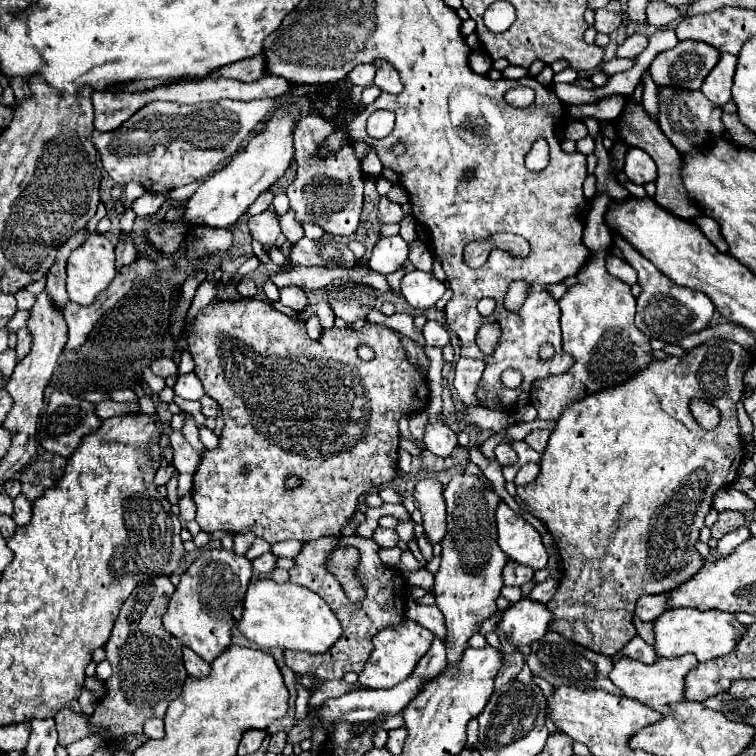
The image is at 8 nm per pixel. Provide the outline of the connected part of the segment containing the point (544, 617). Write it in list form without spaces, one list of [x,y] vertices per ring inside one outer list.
[[[521,598],[509,610],[505,610],[499,626],[507,634],[511,646],[533,644],[543,638],[553,622],[553,614],[547,612],[547,606],[531,598]]]

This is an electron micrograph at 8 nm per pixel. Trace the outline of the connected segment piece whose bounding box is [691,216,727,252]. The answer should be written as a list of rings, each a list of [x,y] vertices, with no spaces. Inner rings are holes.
[[[695,216],[695,218],[691,218],[691,222],[699,226],[699,230],[711,240],[711,244],[715,244],[715,248],[719,252],[727,252],[727,244],[725,244],[725,240],[723,240],[723,236],[721,236],[719,226],[715,224],[715,220],[711,220],[707,216]]]

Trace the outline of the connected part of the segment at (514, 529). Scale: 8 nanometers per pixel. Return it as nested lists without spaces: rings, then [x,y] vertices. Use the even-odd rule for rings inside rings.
[[[505,502],[497,508],[497,534],[501,550],[519,564],[541,570],[547,566],[547,550],[541,542],[541,534]]]

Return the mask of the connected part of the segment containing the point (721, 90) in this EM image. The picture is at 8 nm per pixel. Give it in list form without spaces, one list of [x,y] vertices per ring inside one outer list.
[[[721,54],[719,64],[713,68],[713,72],[705,78],[705,82],[701,86],[701,92],[717,106],[723,106],[731,100],[735,60],[737,60],[737,56],[733,56],[733,54]]]

